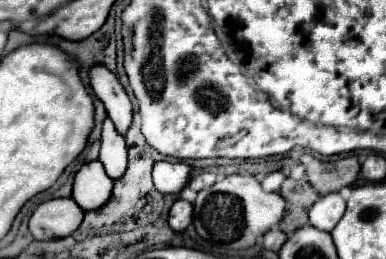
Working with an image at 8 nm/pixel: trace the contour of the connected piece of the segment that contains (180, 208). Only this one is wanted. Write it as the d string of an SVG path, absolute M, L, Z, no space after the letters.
M178 199L170 209L168 221L170 221L170 227L174 231L184 231L192 221L192 203L188 203L184 199Z

